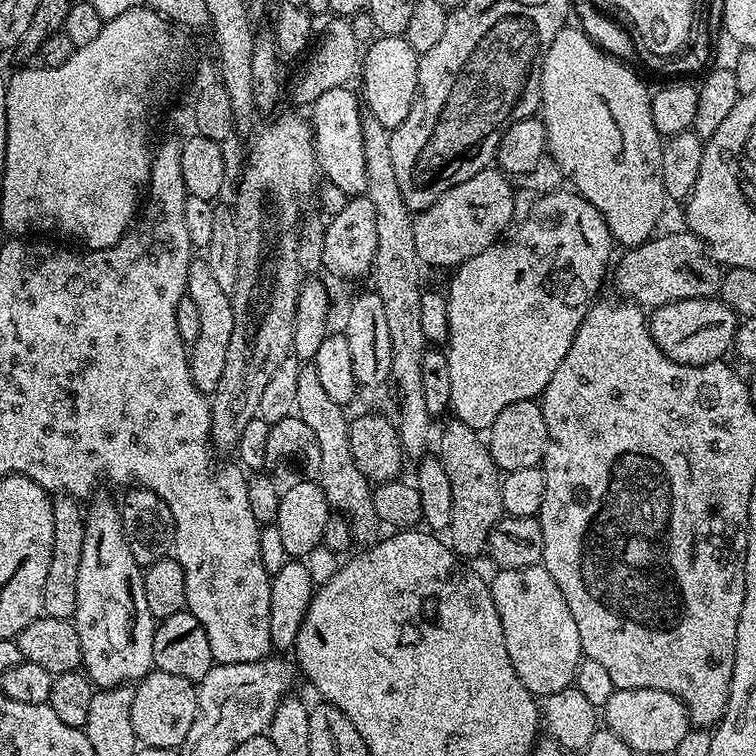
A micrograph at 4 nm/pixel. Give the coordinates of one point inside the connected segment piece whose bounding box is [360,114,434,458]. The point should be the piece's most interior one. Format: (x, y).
(395, 275)

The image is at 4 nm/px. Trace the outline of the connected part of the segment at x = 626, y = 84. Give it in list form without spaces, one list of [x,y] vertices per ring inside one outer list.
[[[566,26],[558,38],[550,42],[550,50],[544,56],[538,109],[548,139],[547,155],[556,160],[569,181],[572,179],[571,187],[600,211],[613,241],[617,245],[624,244],[625,249],[636,248],[652,239],[666,205],[662,186],[664,146],[654,126],[654,114],[650,114],[650,88],[628,67],[625,61],[601,49],[581,27]]]

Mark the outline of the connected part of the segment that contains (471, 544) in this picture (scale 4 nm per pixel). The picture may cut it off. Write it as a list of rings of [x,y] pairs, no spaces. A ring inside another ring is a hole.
[[[455,418],[449,421],[440,436],[438,451],[438,459],[450,477],[450,491],[454,494],[454,510],[446,532],[452,535],[452,551],[461,558],[469,558],[485,551],[492,527],[505,515],[500,489],[502,473],[496,467],[485,437],[477,429]]]

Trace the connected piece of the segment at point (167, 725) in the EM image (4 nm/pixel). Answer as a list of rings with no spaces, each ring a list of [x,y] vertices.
[[[153,670],[135,685],[135,690],[130,718],[134,722],[137,741],[143,746],[178,749],[193,725],[197,685],[186,678],[178,678],[178,674]]]

